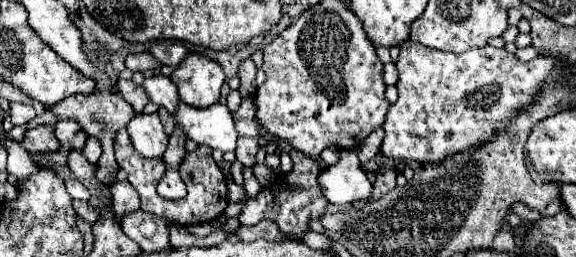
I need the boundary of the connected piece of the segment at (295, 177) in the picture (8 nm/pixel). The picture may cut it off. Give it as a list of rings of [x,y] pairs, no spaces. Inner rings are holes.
[[[289,152],[289,156],[295,162],[293,170],[289,174],[279,176],[273,184],[261,188],[261,192],[245,204],[245,208],[239,214],[241,224],[253,226],[253,224],[259,224],[261,220],[271,220],[271,222],[277,222],[277,226],[283,234],[303,238],[307,232],[311,232],[309,222],[313,218],[321,218],[325,214],[329,202],[321,194],[321,188],[317,184],[317,176],[321,174],[317,160],[305,158],[305,154],[301,154],[301,152]]]

